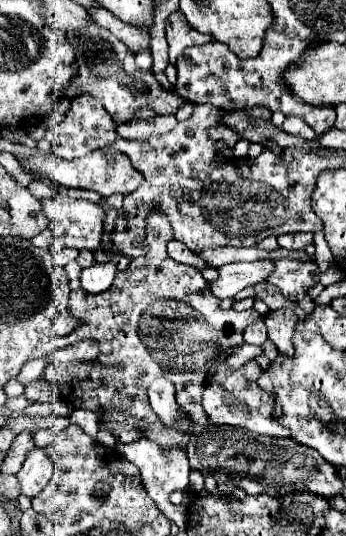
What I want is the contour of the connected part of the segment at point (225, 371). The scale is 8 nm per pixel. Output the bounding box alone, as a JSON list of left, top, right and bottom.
[204,359,290,437]

